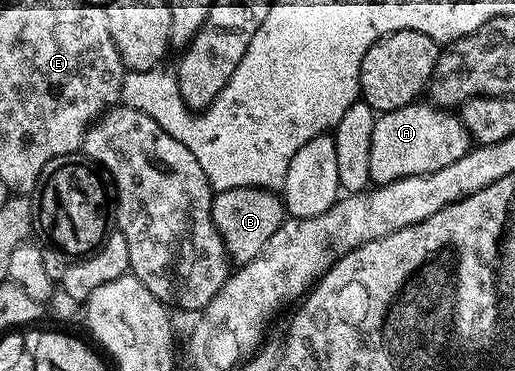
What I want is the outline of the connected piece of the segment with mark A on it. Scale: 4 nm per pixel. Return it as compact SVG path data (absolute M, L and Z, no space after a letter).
M423 101L411 102L376 118L373 143L369 143L369 175L375 185L384 185L397 179L440 171L461 159L472 145L467 128L454 112Z

